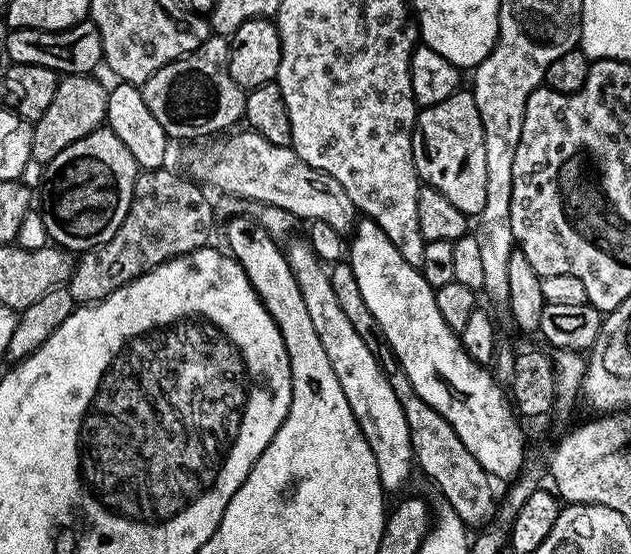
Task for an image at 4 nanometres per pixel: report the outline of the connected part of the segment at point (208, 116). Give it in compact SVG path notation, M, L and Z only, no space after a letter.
M211 35L199 49L160 67L160 71L140 86L148 111L152 111L160 127L164 127L167 138L174 139L181 133L222 135L231 128L234 117L245 118L247 90L241 89L236 79L232 79L228 71L229 54L229 40Z

